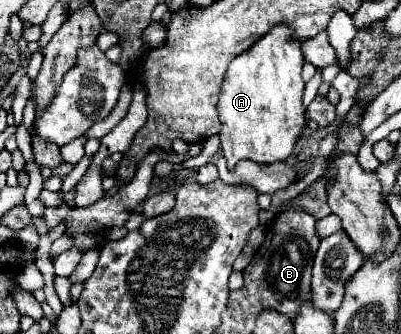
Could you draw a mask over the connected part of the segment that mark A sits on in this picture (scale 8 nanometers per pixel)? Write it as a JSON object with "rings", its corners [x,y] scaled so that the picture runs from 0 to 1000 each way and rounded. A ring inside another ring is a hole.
{"rings":[[[691,75],[651,123],[641,123],[606,165],[571,189],[556,272],[541,308],[551,362],[551,452],[566,500],[581,506],[591,482],[626,476],[666,494],[711,482],[766,368],[756,320],[761,249],[751,237],[756,159],[751,129],[726,117],[716,75]]]}

